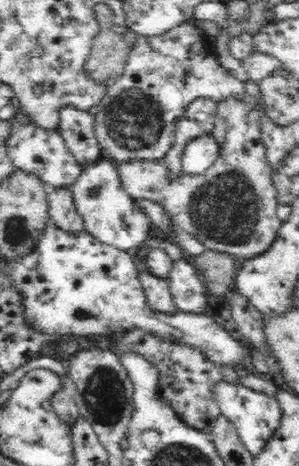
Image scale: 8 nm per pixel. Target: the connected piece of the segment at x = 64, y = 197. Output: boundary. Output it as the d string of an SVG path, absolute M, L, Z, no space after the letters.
M72 186L48 191L49 218L62 229L76 233L84 230L83 219L78 215Z

